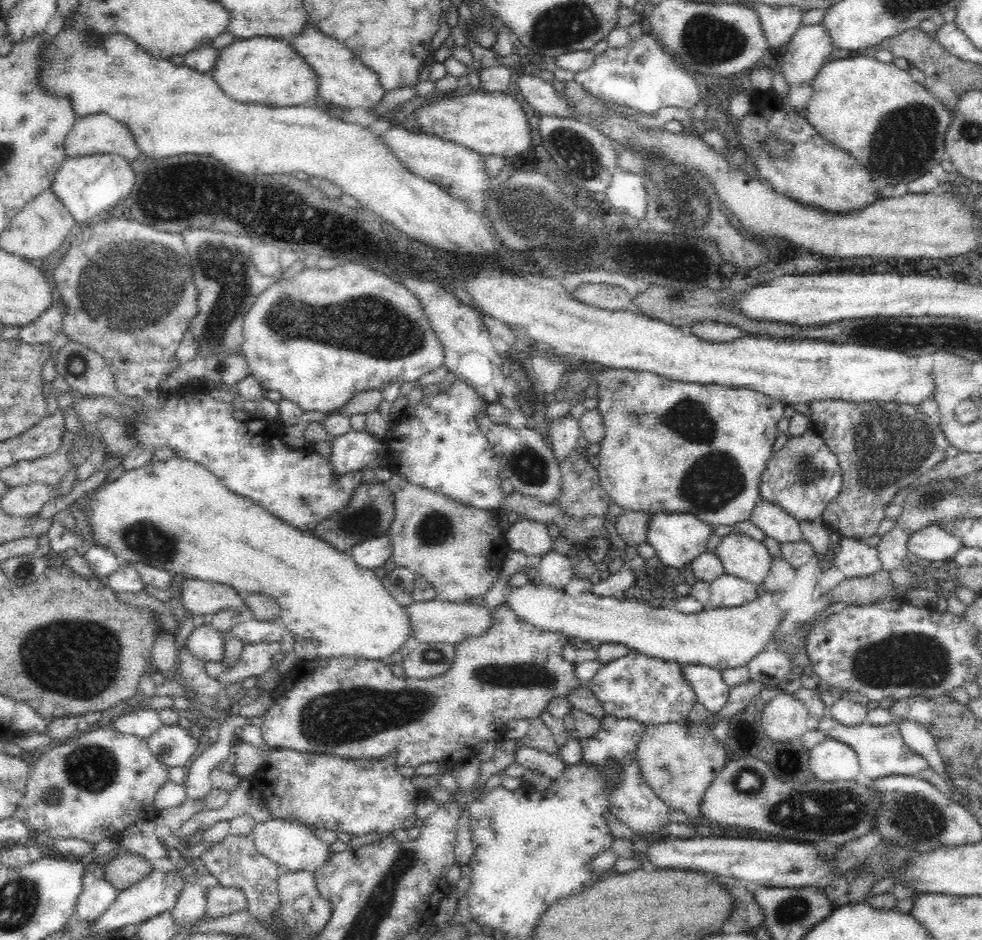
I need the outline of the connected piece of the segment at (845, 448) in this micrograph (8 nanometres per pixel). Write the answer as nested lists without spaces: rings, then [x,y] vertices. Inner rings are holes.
[[[815,400],[808,404],[812,428],[837,457],[842,471],[840,492],[819,517],[840,537],[866,541],[876,534],[892,496],[945,460],[949,444],[937,419],[927,417],[917,405],[890,404],[845,400]]]

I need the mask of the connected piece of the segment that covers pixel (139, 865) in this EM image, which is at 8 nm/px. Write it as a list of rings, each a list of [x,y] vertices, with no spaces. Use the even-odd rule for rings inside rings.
[[[134,853],[119,854],[103,866],[103,878],[115,889],[123,891],[139,880],[142,880],[150,870],[152,862]]]

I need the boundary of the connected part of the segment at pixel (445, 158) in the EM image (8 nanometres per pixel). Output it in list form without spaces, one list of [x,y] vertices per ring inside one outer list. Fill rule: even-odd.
[[[389,125],[387,131],[383,132],[381,139],[388,145],[388,148],[404,163],[406,169],[415,176],[420,176],[448,192],[455,200],[462,200],[464,203],[470,200],[472,192],[489,192],[492,177],[489,177],[486,157],[479,152],[470,150],[462,145],[445,141],[436,136],[424,133],[412,133],[400,125]]]

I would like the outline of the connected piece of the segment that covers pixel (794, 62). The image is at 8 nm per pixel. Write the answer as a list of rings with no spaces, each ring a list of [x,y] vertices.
[[[821,23],[802,24],[793,34],[788,42],[788,49],[782,57],[779,71],[784,74],[787,84],[800,84],[800,82],[811,82],[818,74],[822,65],[831,57],[836,56],[832,37],[828,34],[827,28]]]

